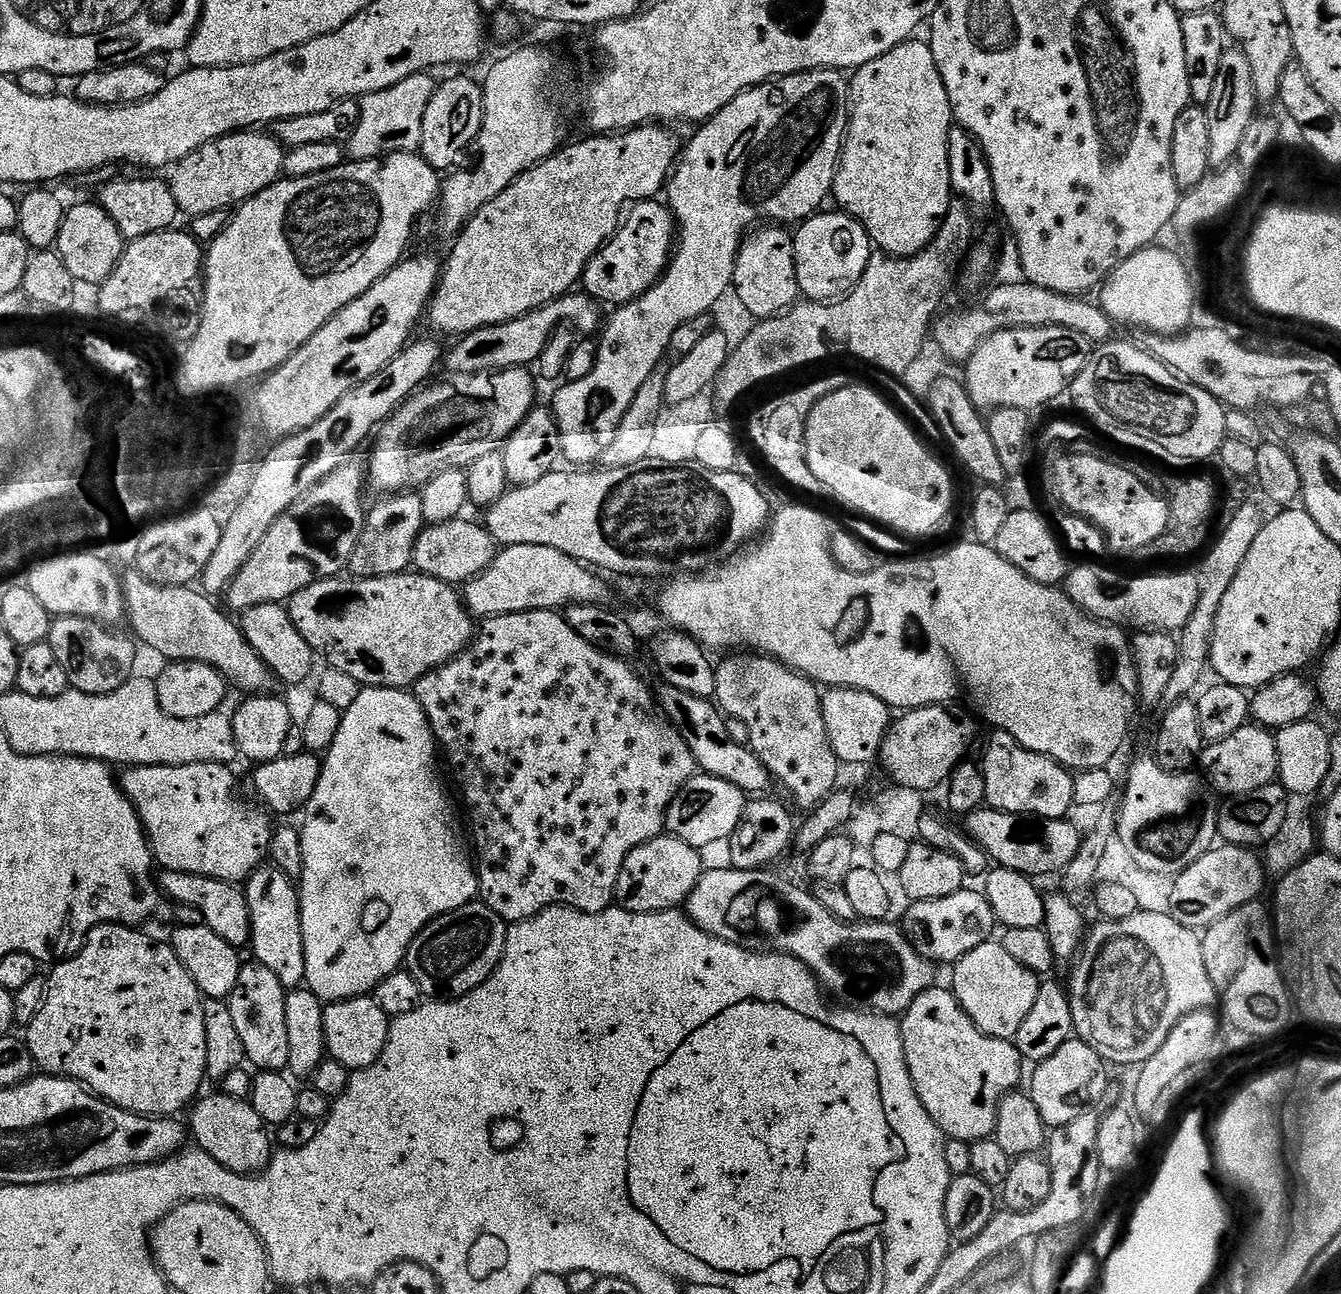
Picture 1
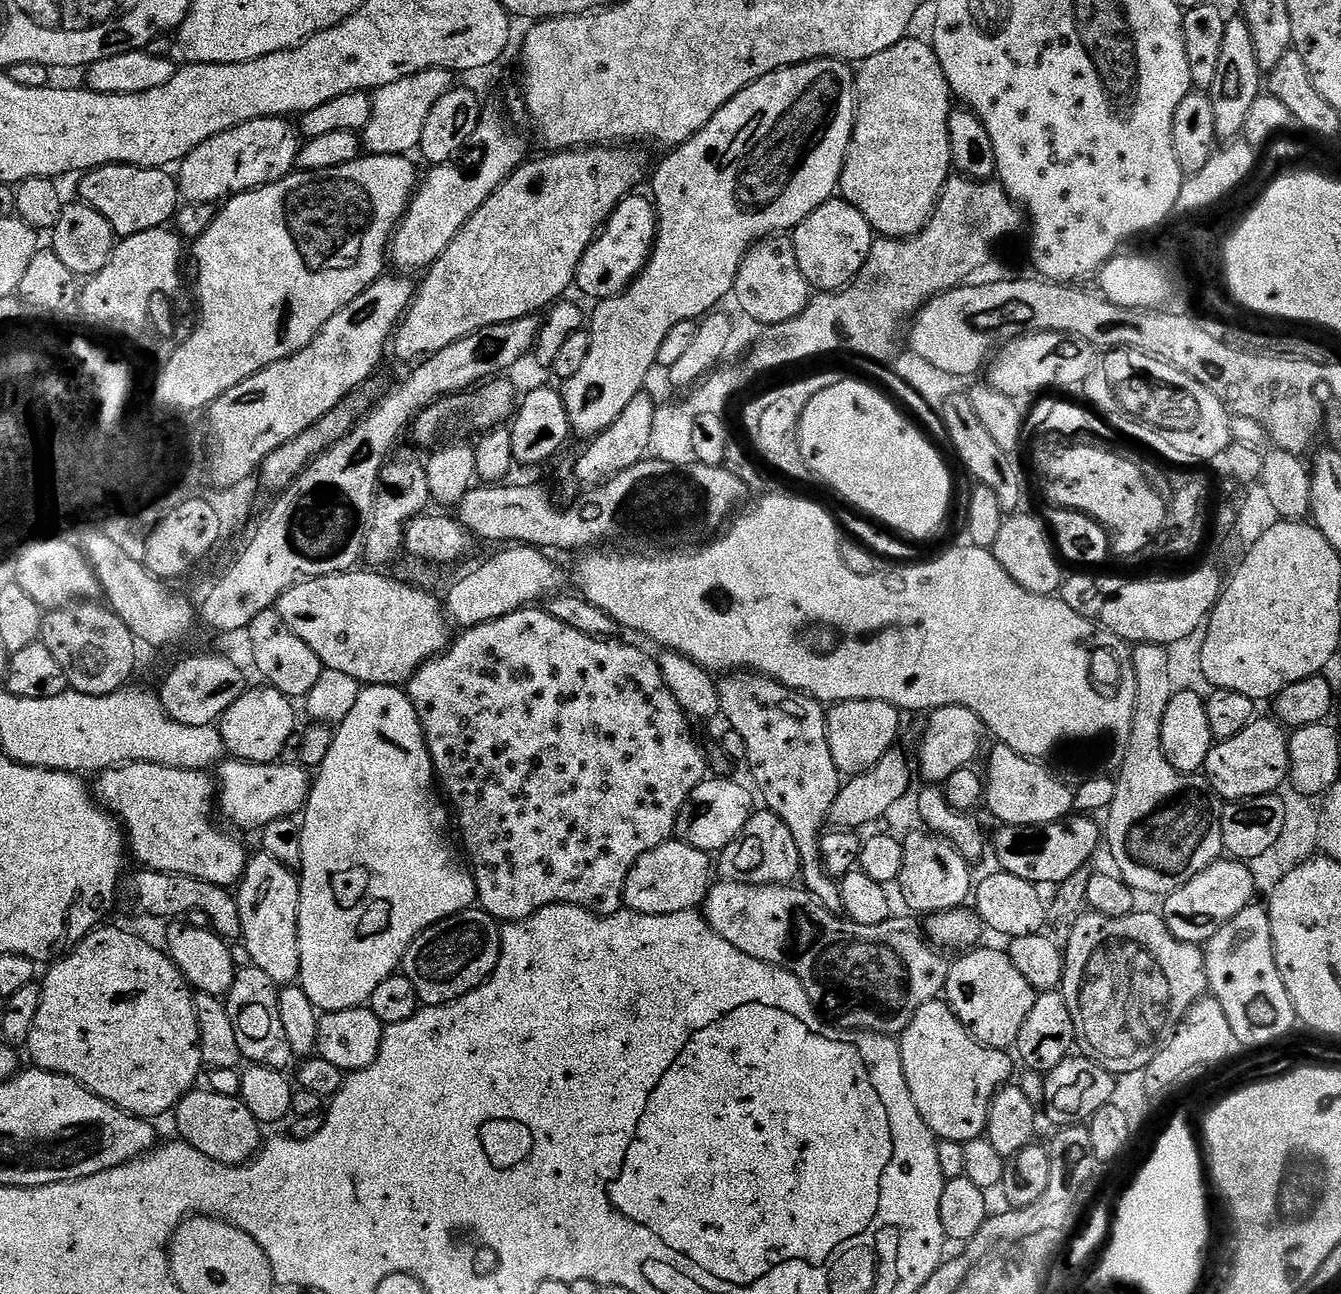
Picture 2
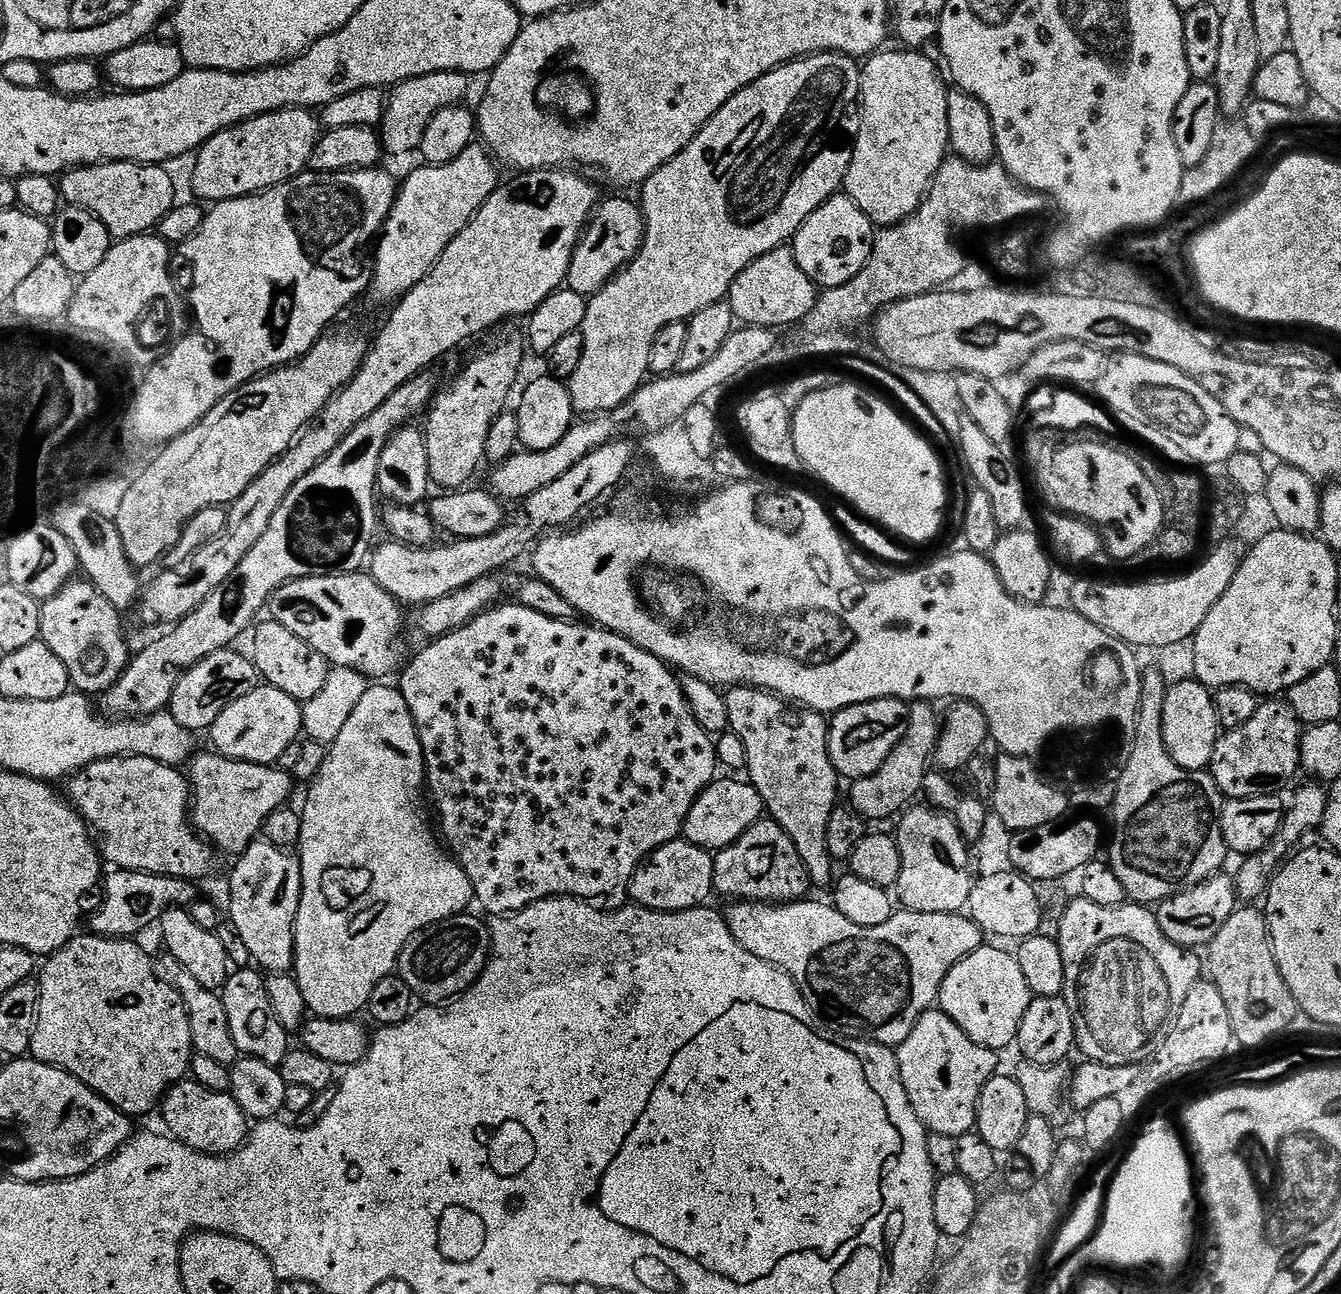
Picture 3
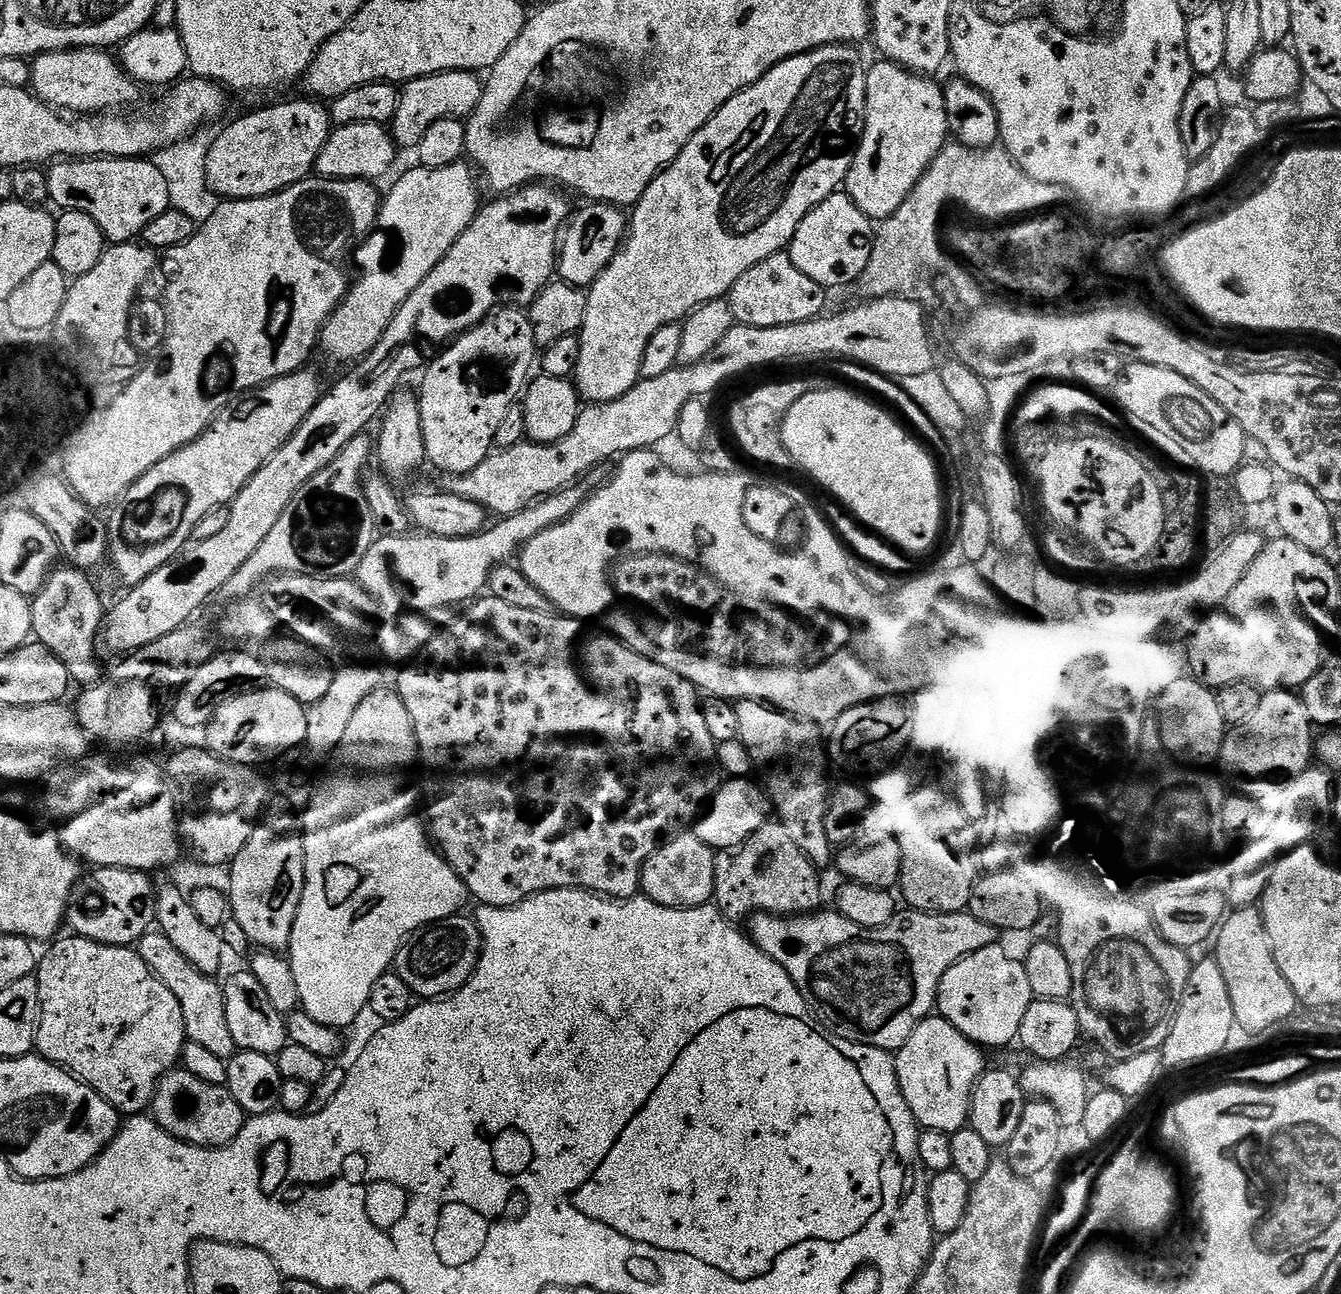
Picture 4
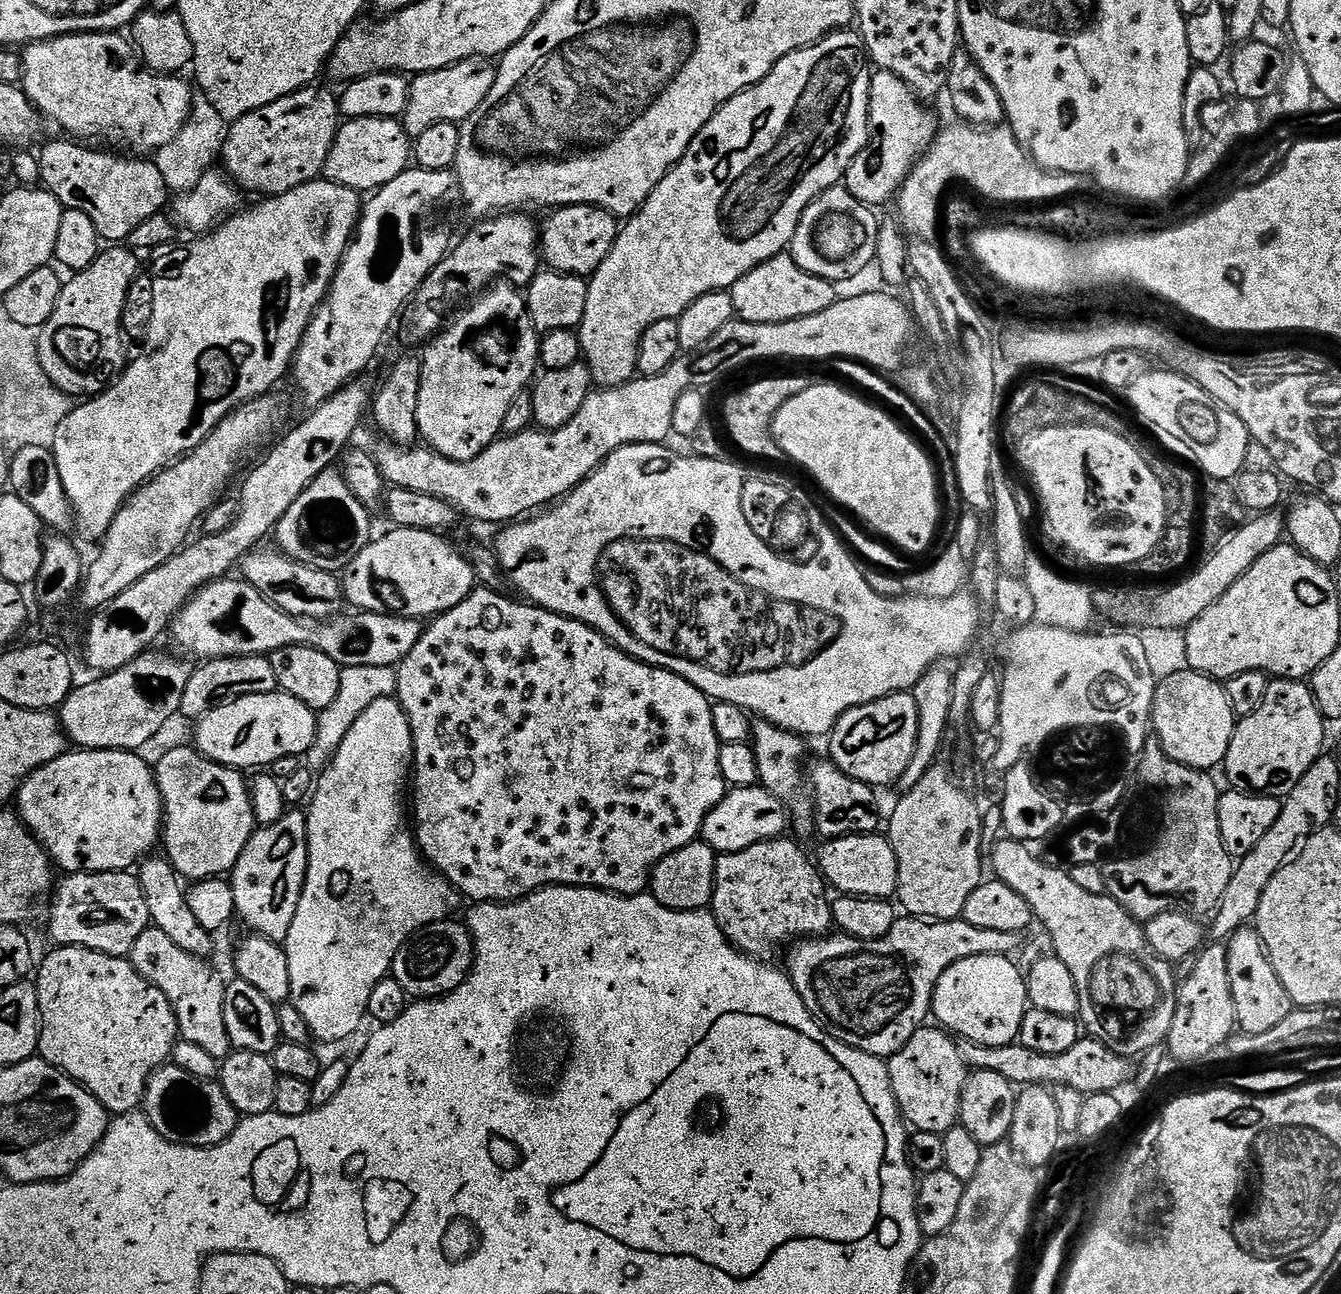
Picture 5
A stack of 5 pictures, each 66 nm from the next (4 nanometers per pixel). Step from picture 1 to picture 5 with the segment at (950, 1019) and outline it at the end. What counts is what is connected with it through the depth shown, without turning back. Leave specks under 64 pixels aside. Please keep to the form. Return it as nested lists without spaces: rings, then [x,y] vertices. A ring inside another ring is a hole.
[[[936,1026],[917,1030],[914,1038],[910,1038],[898,1054],[891,1056],[887,1066],[900,1114],[915,1131],[943,1134],[957,1127],[962,1090],[970,1075],[970,1065],[960,1052],[960,1044],[947,1031]]]

